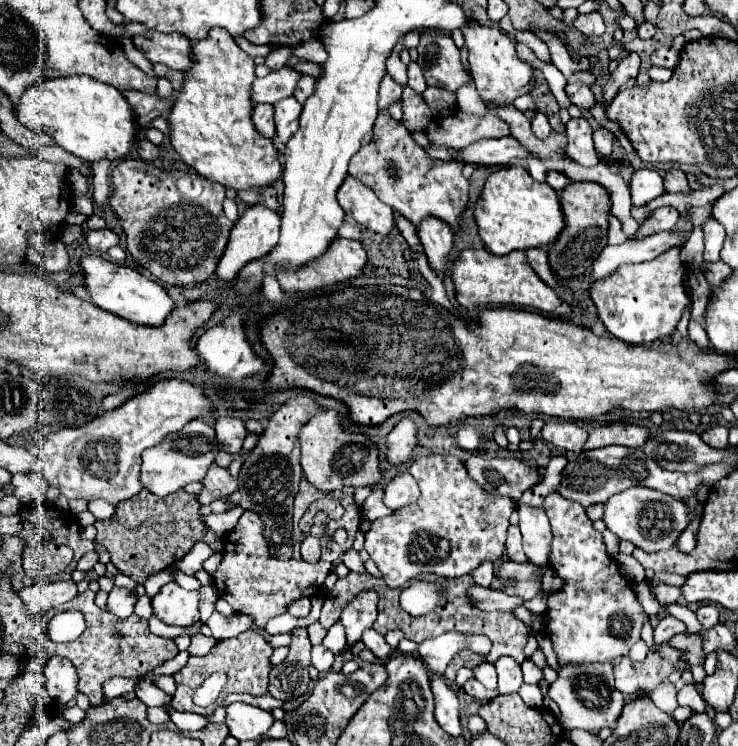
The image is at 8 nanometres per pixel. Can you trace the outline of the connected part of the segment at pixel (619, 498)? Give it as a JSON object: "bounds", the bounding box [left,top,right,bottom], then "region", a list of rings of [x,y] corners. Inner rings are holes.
{"bounds":[604,487,690,553],"region":[[[630,487],[618,495],[612,495],[604,503],[604,523],[606,527],[618,537],[618,539],[628,539],[634,543],[634,547],[646,551],[646,553],[656,553],[656,551],[666,551],[670,549],[680,533],[690,525],[690,509],[682,499],[676,499],[672,495],[654,491],[654,489],[644,489],[644,487]]]}

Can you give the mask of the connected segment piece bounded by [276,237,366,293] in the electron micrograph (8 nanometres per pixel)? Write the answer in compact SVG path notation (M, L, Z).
M334 239L330 243L330 247L326 249L326 253L322 253L318 259L304 263L302 267L294 269L294 271L286 271L286 269L278 269L276 271L276 279L280 283L280 287L286 293L298 293L298 291L308 291L308 289L320 289L320 287L328 287L334 285L338 281L346 281L352 279L356 275L362 273L366 265L366 251L362 249L360 241L352 241L352 239Z

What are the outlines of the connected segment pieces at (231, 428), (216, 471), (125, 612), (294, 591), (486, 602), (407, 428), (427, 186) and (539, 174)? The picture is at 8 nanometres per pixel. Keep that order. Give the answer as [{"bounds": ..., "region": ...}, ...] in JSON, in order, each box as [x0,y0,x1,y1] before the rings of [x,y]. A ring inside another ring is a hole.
[{"bounds":[216,417,248,455],"region":[[[218,417],[216,421],[216,443],[222,451],[234,455],[242,449],[242,441],[248,435],[244,423],[234,417]]]},{"bounds":[196,463,236,505],"region":[[[212,463],[208,467],[208,473],[206,477],[202,479],[202,491],[196,495],[196,499],[202,503],[202,505],[210,505],[214,499],[220,499],[220,497],[226,497],[226,495],[232,495],[236,491],[236,479],[230,477],[228,469],[222,469],[218,467],[216,463]]]},{"bounds":[108,585,136,619],"region":[[[114,585],[114,589],[108,595],[108,611],[120,619],[126,619],[134,612],[136,601],[135,591],[128,592],[128,589]]]},{"bounds":[212,487,360,627],"region":[[[344,487],[338,491],[338,501],[342,503],[344,511],[348,513],[348,523],[350,523],[350,531],[348,531],[348,539],[344,545],[334,545],[330,543],[330,547],[326,549],[326,541],[324,537],[320,537],[322,541],[322,557],[318,563],[310,565],[302,559],[298,545],[304,539],[304,535],[300,531],[294,533],[294,555],[292,561],[281,561],[270,555],[268,551],[268,543],[264,539],[264,524],[259,515],[252,515],[252,511],[246,511],[236,527],[232,529],[232,533],[228,533],[224,537],[224,553],[222,553],[222,563],[218,565],[218,569],[212,573],[214,579],[214,587],[218,597],[226,599],[234,611],[250,615],[254,619],[256,627],[264,627],[268,619],[282,615],[288,611],[288,605],[294,603],[300,597],[312,597],[316,595],[316,591],[320,589],[318,583],[324,583],[326,575],[334,569],[334,565],[340,561],[340,555],[344,551],[348,551],[352,547],[352,539],[358,531],[358,517],[360,511],[356,511],[354,499],[352,499],[354,487]]]},{"bounds":[468,587,522,611],"region":[[[470,587],[468,589],[468,599],[474,607],[482,609],[482,611],[512,611],[516,605],[522,605],[522,599],[504,595],[502,591],[492,591],[486,587]]]},{"bounds":[386,419,416,467],"region":[[[402,419],[386,437],[386,461],[390,467],[398,467],[410,461],[416,447],[416,425],[410,419]]]},{"bounds":[348,113,470,231],"region":[[[388,113],[378,115],[374,131],[378,141],[360,147],[360,151],[350,159],[348,173],[368,185],[386,205],[410,219],[414,225],[418,225],[420,219],[434,215],[458,231],[460,213],[468,203],[470,187],[468,179],[462,177],[460,163],[430,159],[426,151],[412,141],[406,127],[394,121]]]},{"bounds":[528,157,546,181],"region":[[[532,157],[528,159],[528,172],[536,181],[544,181],[546,179],[546,167],[542,165],[539,159]]]}]

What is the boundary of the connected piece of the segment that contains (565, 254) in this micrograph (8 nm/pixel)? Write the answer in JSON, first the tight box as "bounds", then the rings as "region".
{"bounds":[548,183,610,279],"region":[[[568,183],[568,187],[560,191],[560,207],[564,211],[564,229],[548,251],[548,263],[558,279],[570,279],[586,273],[606,247],[610,199],[606,189],[598,183]]]}

